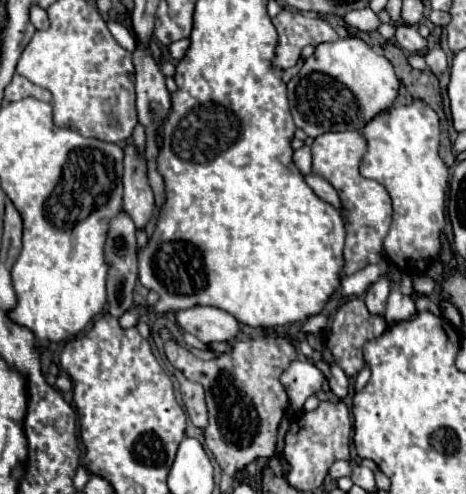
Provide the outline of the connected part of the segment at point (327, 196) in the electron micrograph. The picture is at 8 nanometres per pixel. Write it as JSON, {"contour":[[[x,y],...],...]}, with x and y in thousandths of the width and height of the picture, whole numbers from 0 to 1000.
{"contour":[[[659,352],[659,356],[655,356],[655,368],[667,377],[667,385],[672,385],[689,405],[697,405],[697,409],[706,409],[706,413],[715,413],[719,421],[732,425],[727,397],[723,397],[719,381],[715,381],[697,360],[689,360],[689,356],[680,356],[680,352]]]}

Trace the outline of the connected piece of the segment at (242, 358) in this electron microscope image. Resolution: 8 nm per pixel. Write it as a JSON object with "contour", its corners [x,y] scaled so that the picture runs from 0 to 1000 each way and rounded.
{"contour":[[[345,664],[354,692],[354,721],[388,749],[406,769],[427,773],[440,785],[448,862],[440,866],[440,899],[461,923],[483,960],[504,964],[530,939],[552,927],[582,927],[594,899],[594,866],[620,822],[603,757],[637,729],[637,713],[612,684],[556,684],[509,688],[496,713],[474,717],[461,729],[431,729],[393,704],[358,664]]]}

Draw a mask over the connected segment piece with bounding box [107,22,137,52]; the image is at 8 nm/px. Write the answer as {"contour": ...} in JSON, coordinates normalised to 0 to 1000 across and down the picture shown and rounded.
{"contour":[[[234,45],[230,53],[234,53],[234,61],[238,61],[242,77],[247,77],[264,97],[273,97],[277,105],[294,101],[294,81],[285,77],[285,69],[281,69],[268,53],[260,53],[255,45]]]}

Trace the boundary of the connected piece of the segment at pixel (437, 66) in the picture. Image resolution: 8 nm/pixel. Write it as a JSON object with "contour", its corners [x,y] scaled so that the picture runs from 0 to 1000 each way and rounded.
{"contour":[[[942,93],[916,101],[908,113],[912,113],[912,126],[916,126],[916,134],[921,134],[925,146],[933,146],[938,154],[946,146],[955,146],[955,138],[959,138],[959,113],[955,113],[955,105]]]}

